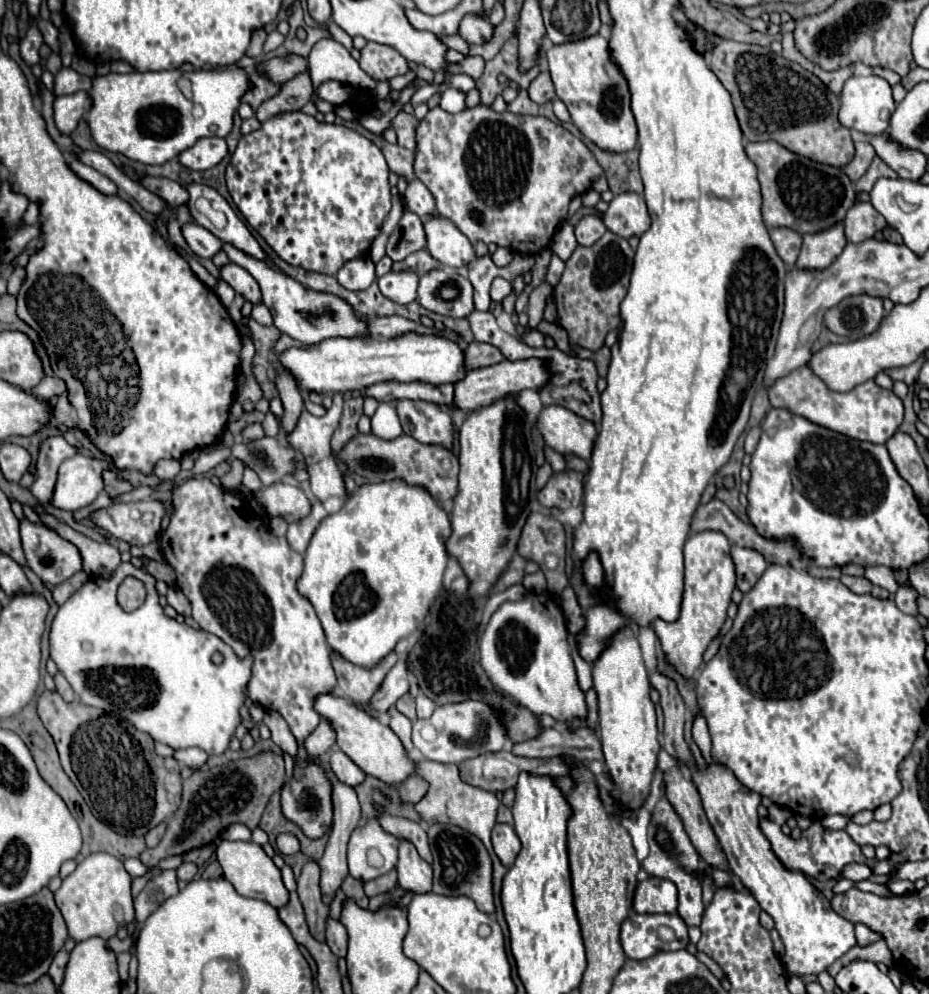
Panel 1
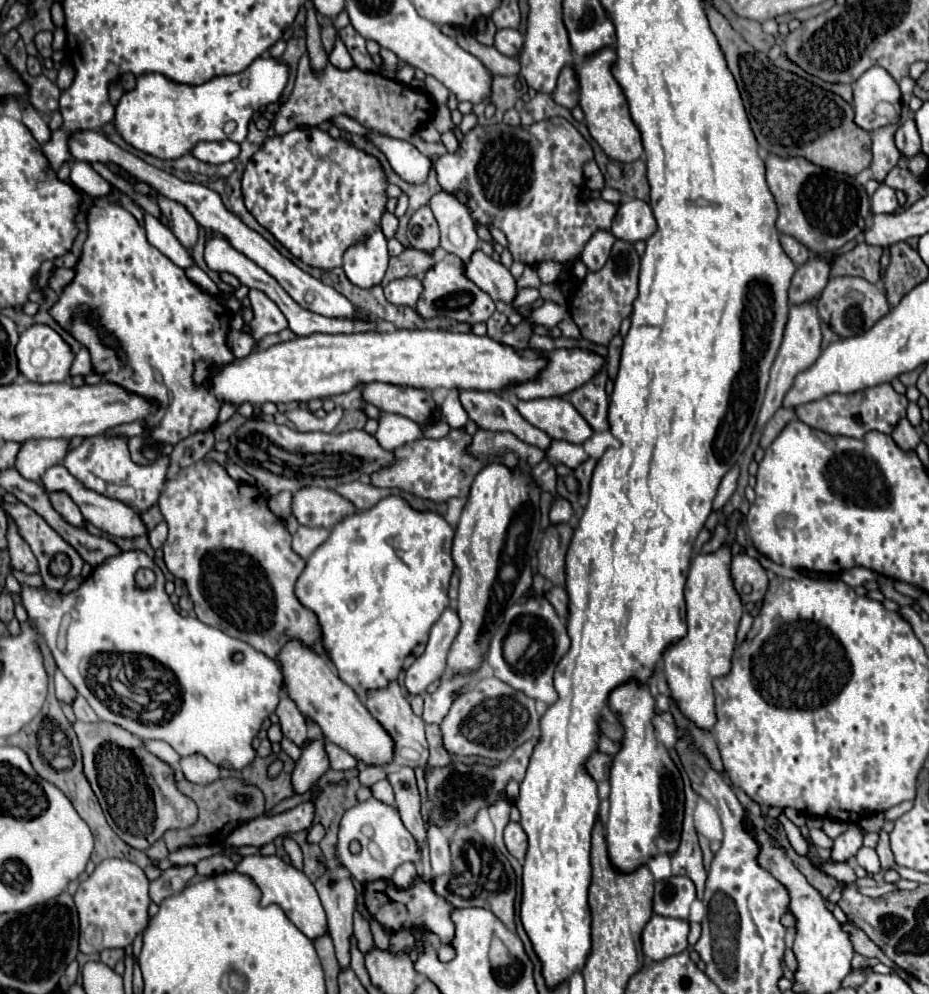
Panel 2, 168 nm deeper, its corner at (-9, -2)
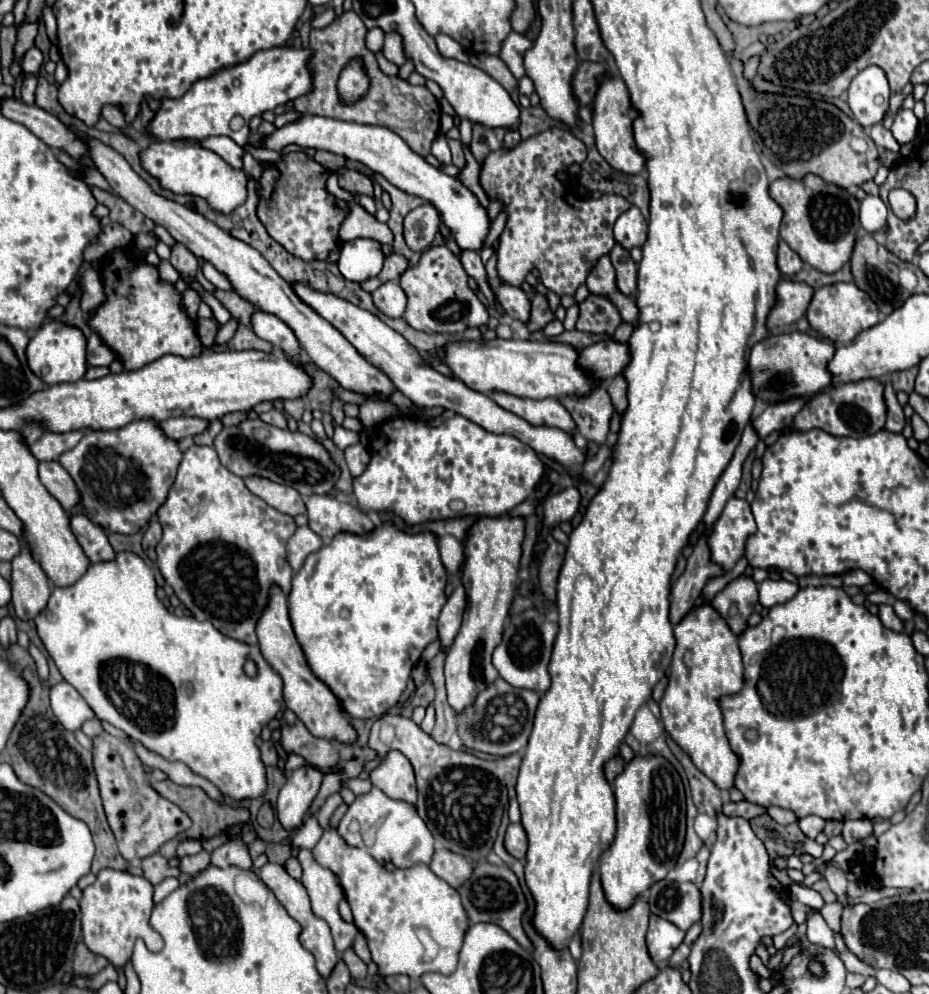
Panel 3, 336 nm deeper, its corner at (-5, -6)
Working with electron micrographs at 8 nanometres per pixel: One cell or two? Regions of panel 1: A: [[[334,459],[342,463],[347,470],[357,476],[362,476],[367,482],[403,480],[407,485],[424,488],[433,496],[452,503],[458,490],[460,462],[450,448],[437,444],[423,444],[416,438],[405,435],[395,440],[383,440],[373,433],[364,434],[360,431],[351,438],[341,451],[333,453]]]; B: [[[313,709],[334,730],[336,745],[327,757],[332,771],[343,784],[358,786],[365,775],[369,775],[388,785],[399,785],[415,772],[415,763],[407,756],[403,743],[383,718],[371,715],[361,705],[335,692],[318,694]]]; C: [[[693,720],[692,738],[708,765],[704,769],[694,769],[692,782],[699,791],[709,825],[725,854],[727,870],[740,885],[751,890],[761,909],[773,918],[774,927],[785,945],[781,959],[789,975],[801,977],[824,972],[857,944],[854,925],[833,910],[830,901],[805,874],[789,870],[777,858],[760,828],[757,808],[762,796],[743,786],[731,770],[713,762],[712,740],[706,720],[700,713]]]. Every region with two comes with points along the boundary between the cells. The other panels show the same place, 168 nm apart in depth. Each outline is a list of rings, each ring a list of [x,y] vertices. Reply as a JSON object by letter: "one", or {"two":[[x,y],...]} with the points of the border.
{"A":"one","B":{"two":[[335,746],[344,752],[366,774]]},"C":"one"}

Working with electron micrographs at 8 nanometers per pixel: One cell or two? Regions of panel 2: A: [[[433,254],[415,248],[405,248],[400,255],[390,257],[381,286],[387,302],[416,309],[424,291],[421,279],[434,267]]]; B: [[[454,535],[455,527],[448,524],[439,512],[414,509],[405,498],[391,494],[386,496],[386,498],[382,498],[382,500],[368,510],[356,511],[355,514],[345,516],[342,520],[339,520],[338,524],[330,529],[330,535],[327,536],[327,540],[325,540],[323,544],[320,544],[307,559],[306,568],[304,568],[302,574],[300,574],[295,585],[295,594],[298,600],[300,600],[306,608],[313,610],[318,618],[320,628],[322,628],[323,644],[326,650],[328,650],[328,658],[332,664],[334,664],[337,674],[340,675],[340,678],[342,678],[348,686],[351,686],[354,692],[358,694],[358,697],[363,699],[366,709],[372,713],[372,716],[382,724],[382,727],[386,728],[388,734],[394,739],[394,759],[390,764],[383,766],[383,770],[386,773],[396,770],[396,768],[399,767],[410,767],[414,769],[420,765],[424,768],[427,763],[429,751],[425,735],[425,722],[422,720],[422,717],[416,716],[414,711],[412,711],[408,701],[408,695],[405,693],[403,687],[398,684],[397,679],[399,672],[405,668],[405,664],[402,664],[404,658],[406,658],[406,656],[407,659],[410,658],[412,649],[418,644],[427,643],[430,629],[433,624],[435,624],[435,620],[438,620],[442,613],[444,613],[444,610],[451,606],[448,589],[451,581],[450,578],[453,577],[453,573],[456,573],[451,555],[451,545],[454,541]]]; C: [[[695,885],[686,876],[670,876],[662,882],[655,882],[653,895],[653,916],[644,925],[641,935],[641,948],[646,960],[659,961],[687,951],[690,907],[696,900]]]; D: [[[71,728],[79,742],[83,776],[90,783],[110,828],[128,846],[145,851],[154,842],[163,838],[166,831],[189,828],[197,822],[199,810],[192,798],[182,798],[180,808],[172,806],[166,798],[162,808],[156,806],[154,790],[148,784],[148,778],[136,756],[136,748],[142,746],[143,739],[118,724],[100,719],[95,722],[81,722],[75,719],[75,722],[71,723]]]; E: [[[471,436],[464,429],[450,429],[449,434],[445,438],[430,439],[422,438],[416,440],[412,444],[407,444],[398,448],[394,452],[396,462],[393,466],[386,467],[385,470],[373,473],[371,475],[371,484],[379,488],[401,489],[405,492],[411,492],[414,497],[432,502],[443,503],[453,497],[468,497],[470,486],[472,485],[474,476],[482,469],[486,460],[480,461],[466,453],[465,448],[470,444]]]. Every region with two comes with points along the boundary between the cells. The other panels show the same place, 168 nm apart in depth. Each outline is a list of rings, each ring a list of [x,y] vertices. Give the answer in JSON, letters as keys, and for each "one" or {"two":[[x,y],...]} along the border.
{"A":{"two":[[420,279],[414,275],[409,275],[392,279],[383,286]]},"B":{"two":[[396,679],[392,679],[382,687],[370,688],[364,694],[363,699]]},"C":{"two":[[653,913],[670,917],[686,920]]},"D":"one","E":"one"}

